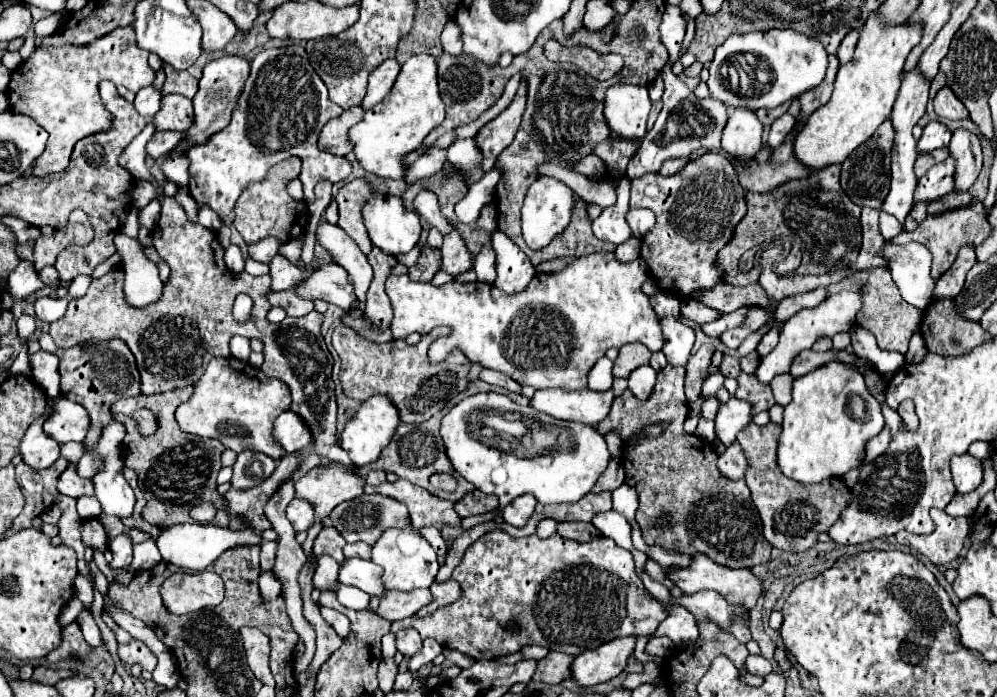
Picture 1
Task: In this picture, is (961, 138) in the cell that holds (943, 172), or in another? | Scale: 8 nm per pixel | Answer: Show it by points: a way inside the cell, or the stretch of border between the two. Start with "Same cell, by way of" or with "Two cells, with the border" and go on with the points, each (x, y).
Two cells, with the border (949, 154), (952, 154), (956, 158), (955, 190)

